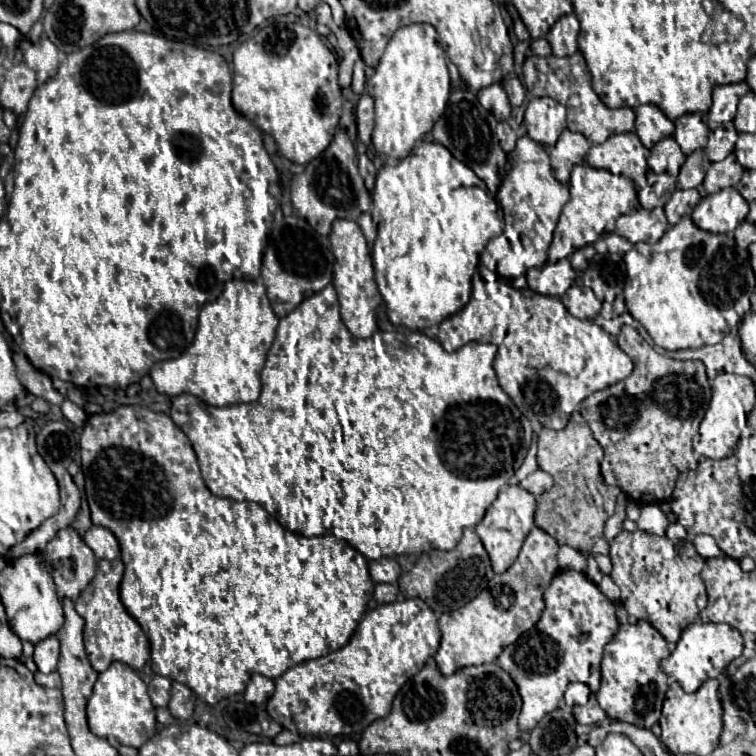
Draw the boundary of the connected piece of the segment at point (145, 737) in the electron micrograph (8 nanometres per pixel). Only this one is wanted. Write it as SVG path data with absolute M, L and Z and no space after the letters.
M112 662L108 670L98 674L98 680L94 684L94 694L88 700L88 724L96 736L110 740L110 744L114 744L116 748L140 748L156 734L154 710L156 708L150 702L148 688L136 674L136 670L132 670L128 664Z

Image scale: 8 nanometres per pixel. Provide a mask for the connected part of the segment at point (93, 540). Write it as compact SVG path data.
M92 526L86 534L84 534L84 542L92 548L92 552L96 554L98 560L114 560L120 558L120 546L116 536L104 528L104 526Z

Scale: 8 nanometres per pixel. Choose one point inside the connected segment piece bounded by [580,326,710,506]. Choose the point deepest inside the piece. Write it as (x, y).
(646, 427)

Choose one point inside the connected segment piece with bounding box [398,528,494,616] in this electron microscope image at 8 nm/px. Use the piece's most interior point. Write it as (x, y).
(444, 580)

